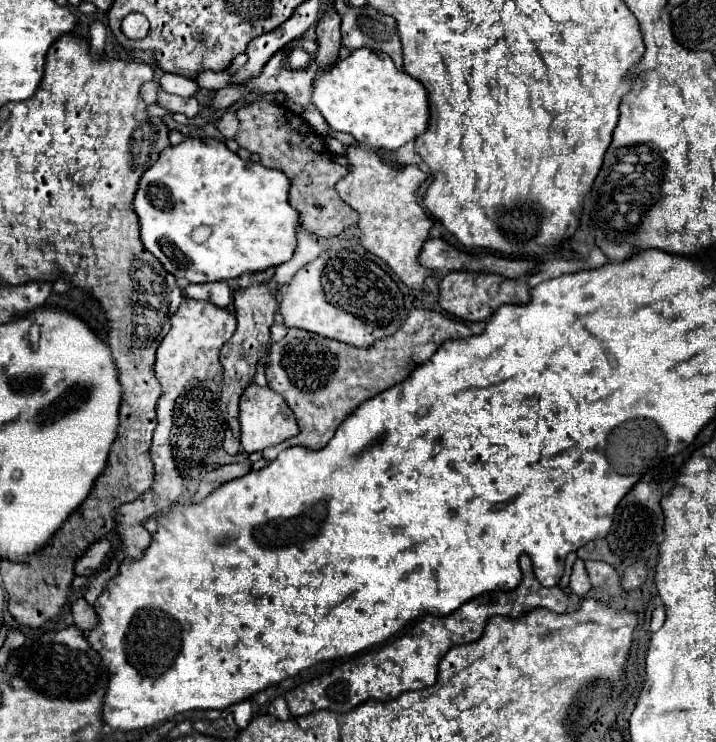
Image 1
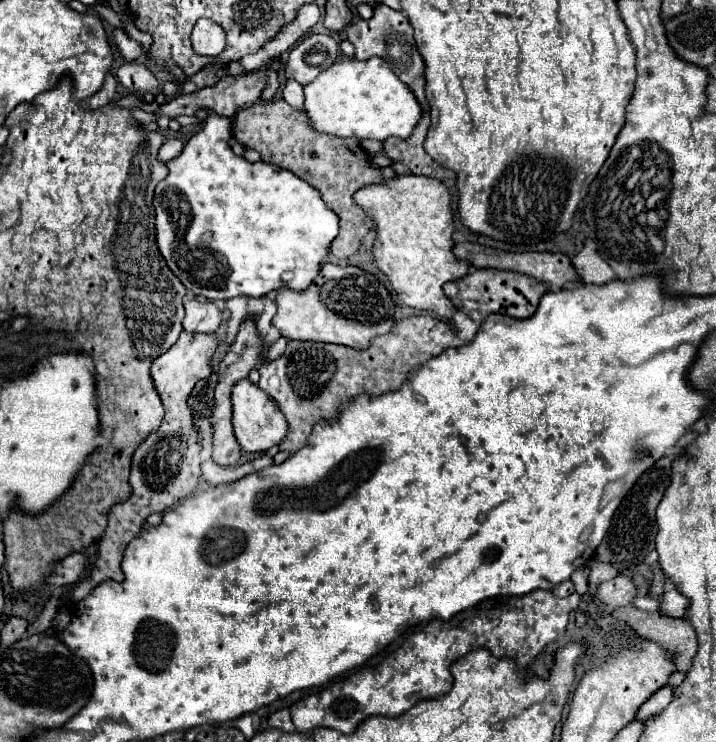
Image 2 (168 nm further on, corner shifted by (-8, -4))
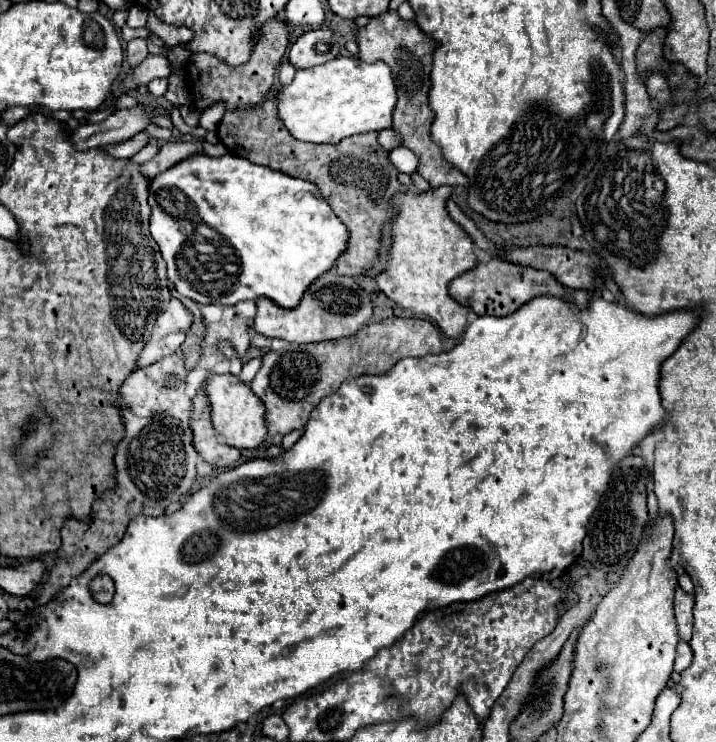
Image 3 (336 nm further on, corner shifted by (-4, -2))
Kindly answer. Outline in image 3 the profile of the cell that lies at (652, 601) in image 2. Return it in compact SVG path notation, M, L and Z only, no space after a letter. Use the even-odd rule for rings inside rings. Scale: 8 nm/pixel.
M678 586L674 590L674 612L678 622L678 634L682 640L690 640L692 636L692 608L694 608L694 596L682 592Z

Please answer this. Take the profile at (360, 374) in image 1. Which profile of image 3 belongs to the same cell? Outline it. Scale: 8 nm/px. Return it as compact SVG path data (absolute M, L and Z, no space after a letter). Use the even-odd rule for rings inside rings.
M388 318L378 324L366 324L352 338L316 344L290 344L282 352L264 354L262 368L250 388L266 404L268 434L290 434L292 430L302 430L318 402L336 392L346 378L362 376L366 372L370 376L386 374L406 356L440 354L442 350L442 338L432 322L424 318Z

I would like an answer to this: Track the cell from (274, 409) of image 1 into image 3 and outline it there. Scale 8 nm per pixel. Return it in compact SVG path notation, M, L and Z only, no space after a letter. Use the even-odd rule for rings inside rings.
M210 374L206 382L208 382L208 398L212 406L212 424L216 432L222 436L222 440L228 446L234 446L240 450L258 448L268 434L266 422L264 422L266 418L264 402L260 402L256 394L252 394L252 390L232 374Z

